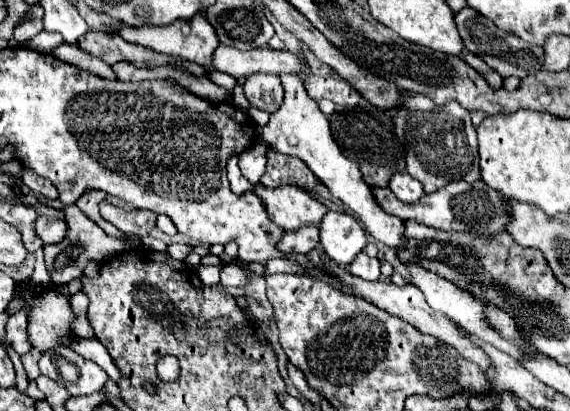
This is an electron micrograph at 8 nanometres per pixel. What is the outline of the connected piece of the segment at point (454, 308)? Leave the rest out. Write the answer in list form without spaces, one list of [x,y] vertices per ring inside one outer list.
[[[408,263],[406,267],[408,267],[410,275],[412,275],[412,283],[424,293],[426,303],[428,303],[434,311],[438,311],[438,313],[442,313],[442,315],[448,315],[456,325],[460,325],[462,329],[466,329],[466,331],[478,335],[480,339],[484,339],[484,341],[488,341],[488,343],[492,343],[494,347],[498,347],[500,351],[508,353],[508,355],[514,357],[516,361],[522,359],[522,351],[520,351],[516,345],[512,345],[510,341],[502,339],[502,337],[484,321],[484,307],[482,307],[482,303],[478,303],[476,299],[472,299],[472,295],[468,295],[468,291],[460,291],[460,289],[458,289],[454,283],[450,283],[448,279],[444,279],[444,277],[432,273],[432,271],[426,271],[424,267],[420,267],[420,265],[416,265],[416,263]]]

